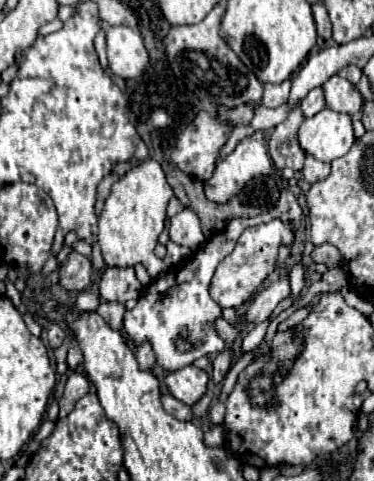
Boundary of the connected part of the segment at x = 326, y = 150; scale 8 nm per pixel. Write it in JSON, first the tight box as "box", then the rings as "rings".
{"box":[298,109,354,161],"rings":[[[322,109],[310,119],[304,119],[298,131],[300,147],[320,161],[334,161],[344,157],[354,139],[352,121],[346,113],[336,113],[332,109]]]}

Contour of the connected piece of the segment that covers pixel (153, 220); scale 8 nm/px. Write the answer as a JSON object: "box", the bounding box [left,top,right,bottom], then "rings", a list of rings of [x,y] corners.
{"box":[98,159,174,279],"rings":[[[152,159],[132,167],[118,183],[114,183],[98,221],[98,243],[108,267],[134,267],[136,263],[142,263],[152,279],[168,269],[164,261],[154,255],[154,247],[164,231],[166,207],[172,197],[174,191],[166,183],[162,167]]]}

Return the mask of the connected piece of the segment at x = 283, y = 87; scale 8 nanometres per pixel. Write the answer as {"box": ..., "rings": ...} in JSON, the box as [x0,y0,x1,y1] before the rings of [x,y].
{"box":[262,81,290,109],"rings":[[[284,81],[284,83],[278,83],[278,85],[272,85],[272,83],[266,83],[264,85],[264,97],[262,97],[262,105],[274,109],[274,107],[280,107],[288,101],[290,97],[290,81]]]}

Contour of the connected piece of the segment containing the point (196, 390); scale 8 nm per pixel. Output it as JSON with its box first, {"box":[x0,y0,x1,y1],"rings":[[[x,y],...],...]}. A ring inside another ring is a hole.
{"box":[166,365,208,407],"rings":[[[190,365],[190,367],[178,369],[174,373],[168,373],[166,375],[166,385],[168,385],[168,391],[178,401],[192,407],[206,393],[208,375],[204,371],[200,371],[200,369],[196,369],[194,365]]]}

